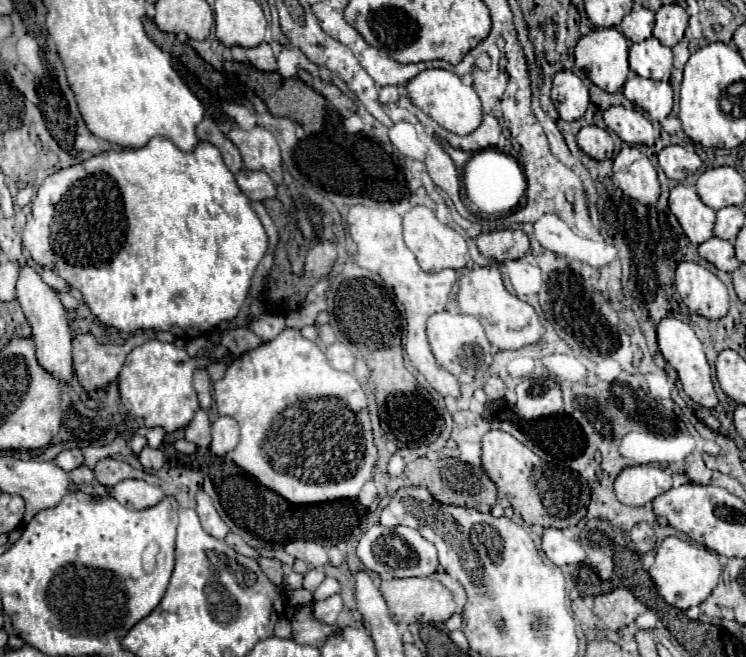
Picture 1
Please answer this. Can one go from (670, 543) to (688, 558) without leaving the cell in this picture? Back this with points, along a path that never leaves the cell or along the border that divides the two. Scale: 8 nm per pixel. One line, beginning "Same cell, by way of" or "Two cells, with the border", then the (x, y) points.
Same cell, by way of (679, 549)

